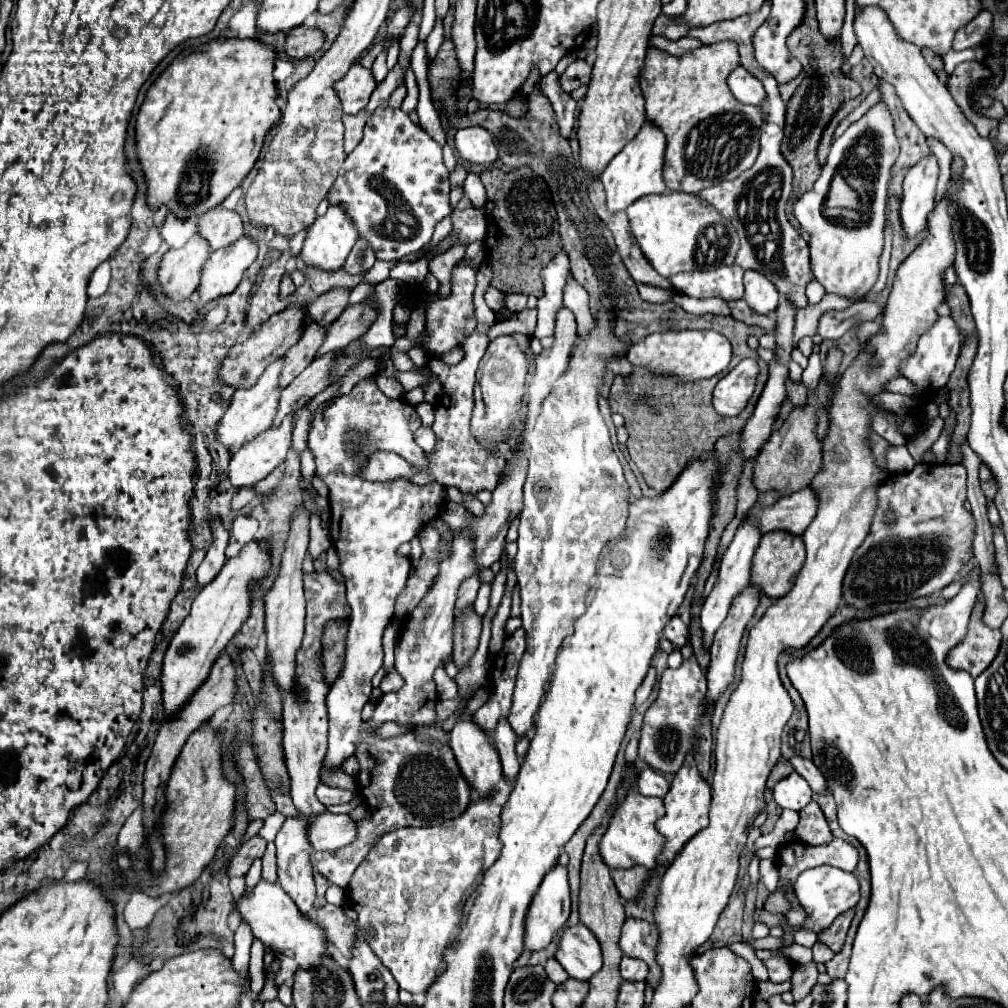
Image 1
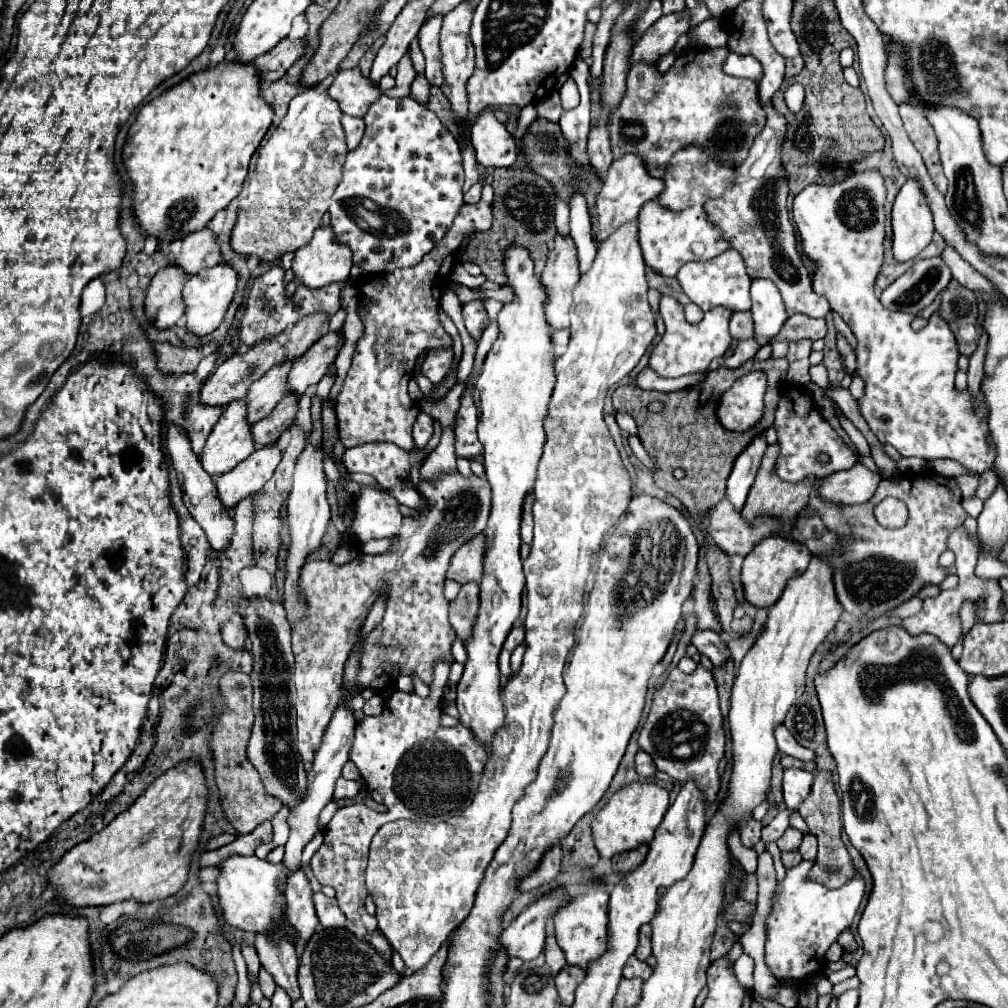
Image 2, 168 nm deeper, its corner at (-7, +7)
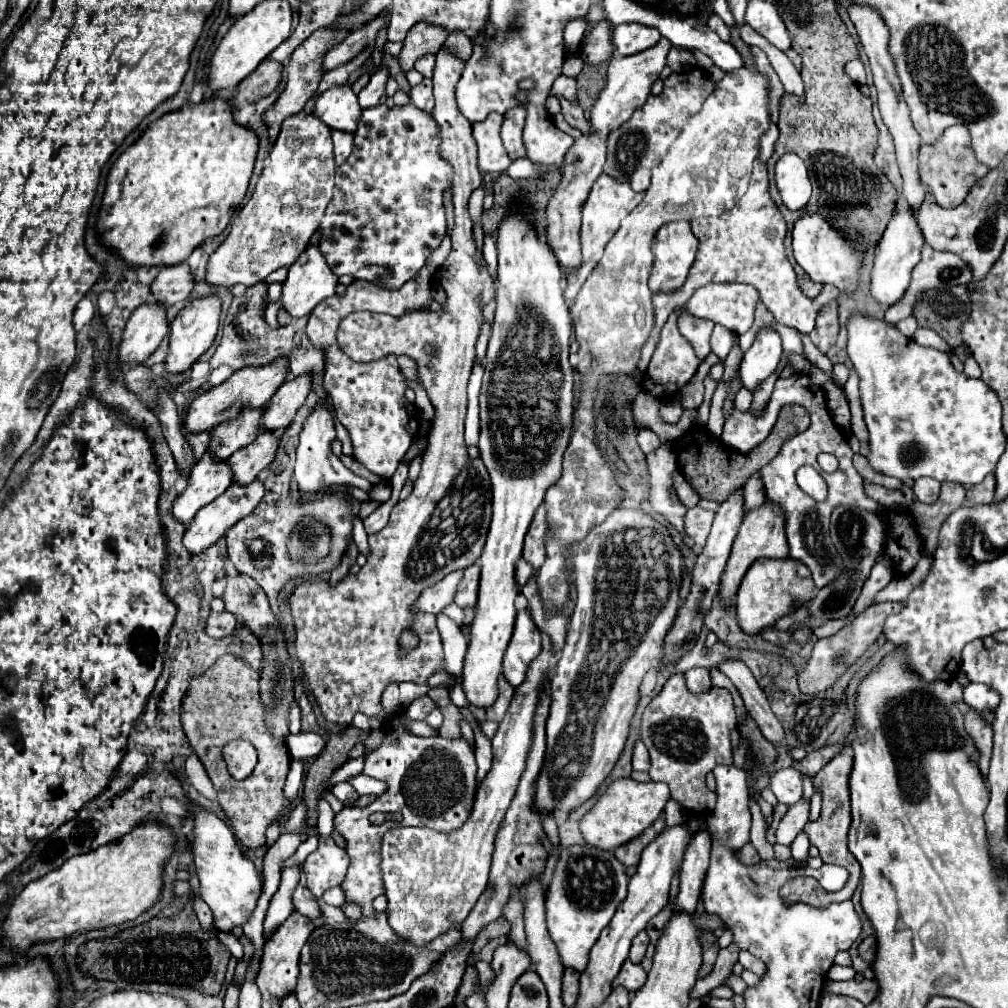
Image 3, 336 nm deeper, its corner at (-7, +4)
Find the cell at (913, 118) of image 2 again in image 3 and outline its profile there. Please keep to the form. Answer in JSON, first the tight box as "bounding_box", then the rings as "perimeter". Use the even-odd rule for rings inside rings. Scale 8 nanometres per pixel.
{"bounding_box":[919,126,987,208],"perimeter":[[[951,126],[939,138],[935,146],[921,146],[919,152],[919,174],[923,184],[927,184],[941,208],[957,208],[965,202],[965,196],[981,176],[987,174],[987,166],[979,164],[969,146],[969,132],[963,126]]]}

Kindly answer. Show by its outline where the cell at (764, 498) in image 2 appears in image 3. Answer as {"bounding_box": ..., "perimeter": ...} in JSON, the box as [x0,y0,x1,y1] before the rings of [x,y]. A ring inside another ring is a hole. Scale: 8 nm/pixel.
{"bounding_box":[719,504,789,608],"perimeter":[[[763,504],[759,510],[753,510],[745,516],[739,534],[733,542],[733,550],[731,556],[727,560],[723,578],[721,578],[721,586],[719,586],[719,600],[723,608],[731,608],[735,604],[735,596],[737,596],[737,588],[745,576],[745,572],[749,570],[749,566],[755,560],[761,558],[787,558],[789,556],[789,548],[787,548],[787,540],[785,540],[785,526],[783,526],[783,514],[777,506],[773,504]]]}

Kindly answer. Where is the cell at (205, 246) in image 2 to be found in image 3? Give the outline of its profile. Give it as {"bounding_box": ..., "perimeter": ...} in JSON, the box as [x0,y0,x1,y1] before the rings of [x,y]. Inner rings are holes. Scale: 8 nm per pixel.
{"bounding_box":[151,264,195,308],"perimeter":[[[187,264],[161,268],[161,272],[157,274],[157,278],[151,284],[151,300],[169,308],[175,302],[185,300],[191,294],[193,284],[195,280]]]}

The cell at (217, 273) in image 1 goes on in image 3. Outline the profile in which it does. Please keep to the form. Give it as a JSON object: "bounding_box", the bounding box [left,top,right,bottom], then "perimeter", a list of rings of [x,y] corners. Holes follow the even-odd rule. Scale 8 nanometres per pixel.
{"bounding_box":[165,296,221,374],"perimeter":[[[207,296],[207,298],[195,298],[189,306],[185,306],[175,316],[169,330],[169,338],[171,338],[169,354],[165,358],[165,368],[169,374],[187,372],[193,366],[193,362],[197,362],[199,356],[213,344],[219,328],[219,314],[221,314],[221,300],[217,296]]]}

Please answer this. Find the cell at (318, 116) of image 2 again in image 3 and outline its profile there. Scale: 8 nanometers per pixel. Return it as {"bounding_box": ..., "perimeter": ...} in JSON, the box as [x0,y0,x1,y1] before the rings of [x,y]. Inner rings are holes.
{"bounding_box":[207,112,335,288],"perimeter":[[[299,112],[283,122],[269,154],[269,166],[263,168],[251,200],[241,208],[229,236],[207,262],[207,284],[225,288],[233,288],[235,284],[253,286],[265,282],[271,272],[291,266],[301,256],[309,238],[319,228],[335,186],[329,134],[331,130],[313,114]]]}

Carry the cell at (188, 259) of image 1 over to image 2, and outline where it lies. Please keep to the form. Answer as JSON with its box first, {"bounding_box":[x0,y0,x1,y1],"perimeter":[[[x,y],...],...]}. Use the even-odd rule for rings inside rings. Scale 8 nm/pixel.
{"bounding_box":[145,263,187,327],"perimeter":[[[171,263],[161,267],[151,279],[145,309],[157,327],[173,327],[183,321],[185,301],[181,293],[185,283],[187,277],[183,277],[183,269],[175,269]]]}

